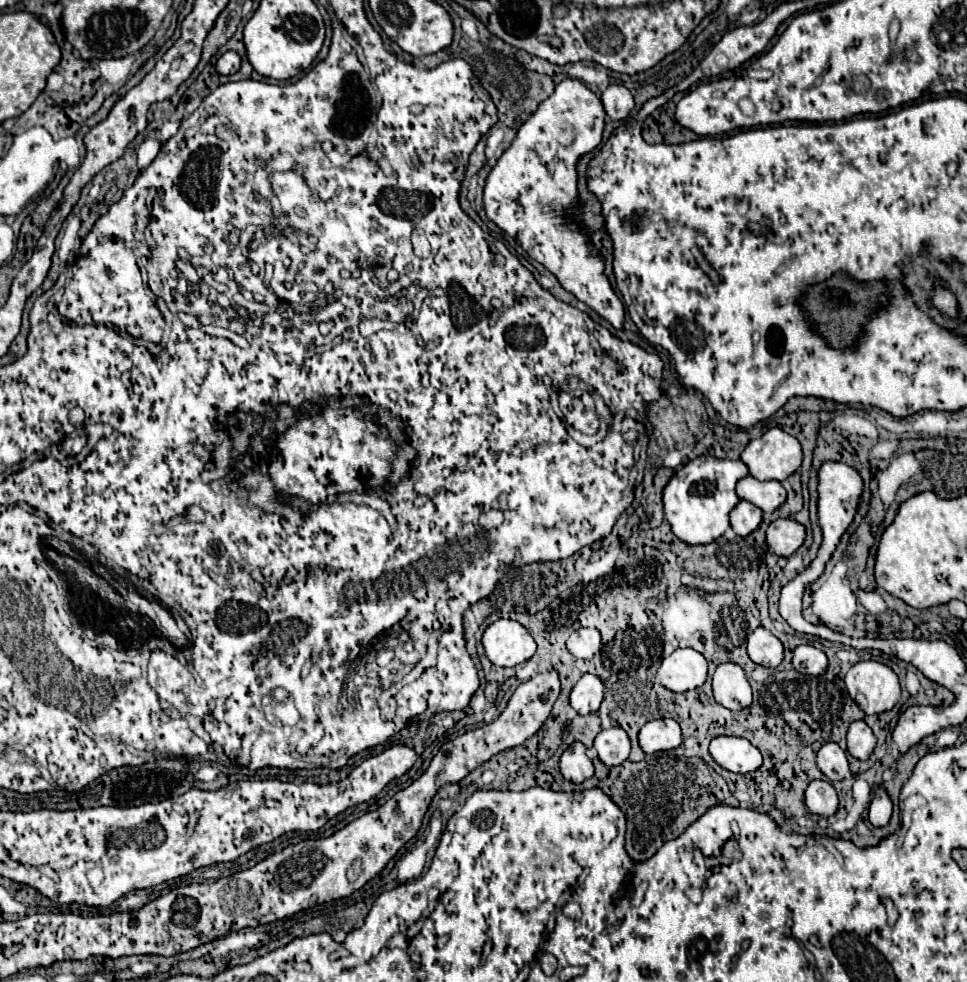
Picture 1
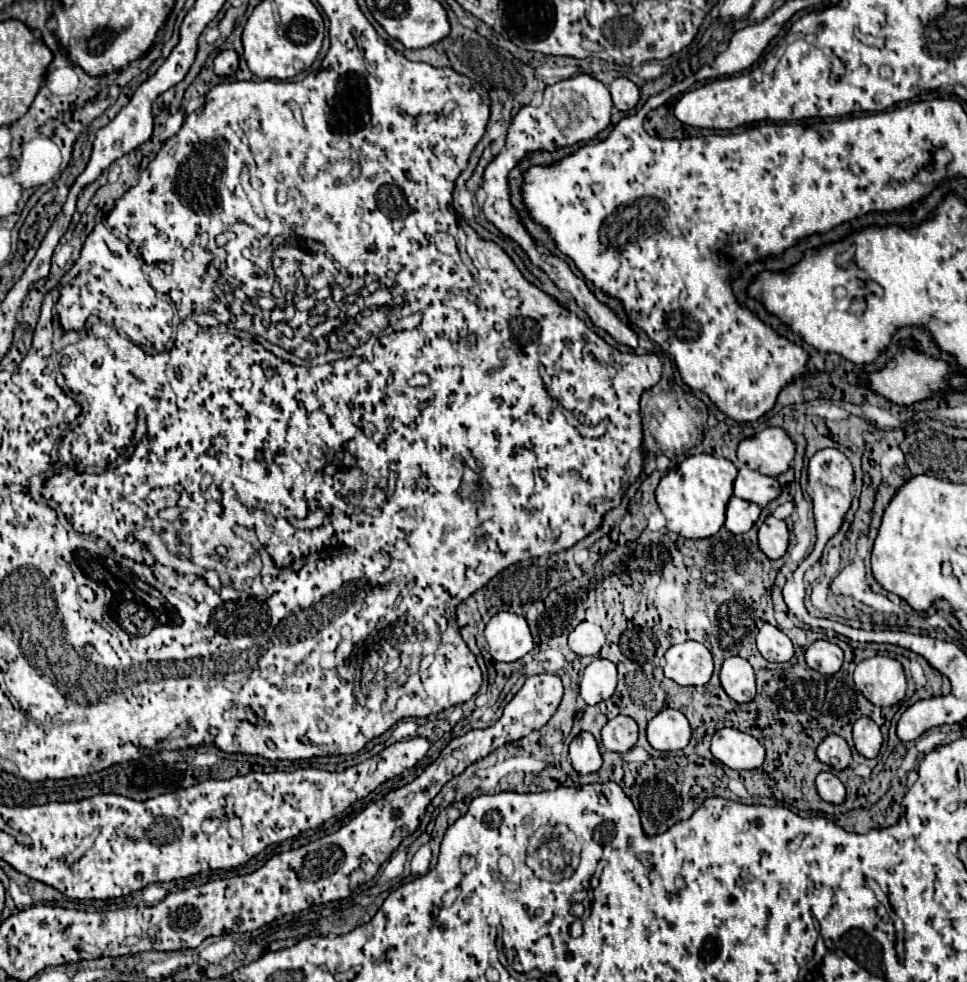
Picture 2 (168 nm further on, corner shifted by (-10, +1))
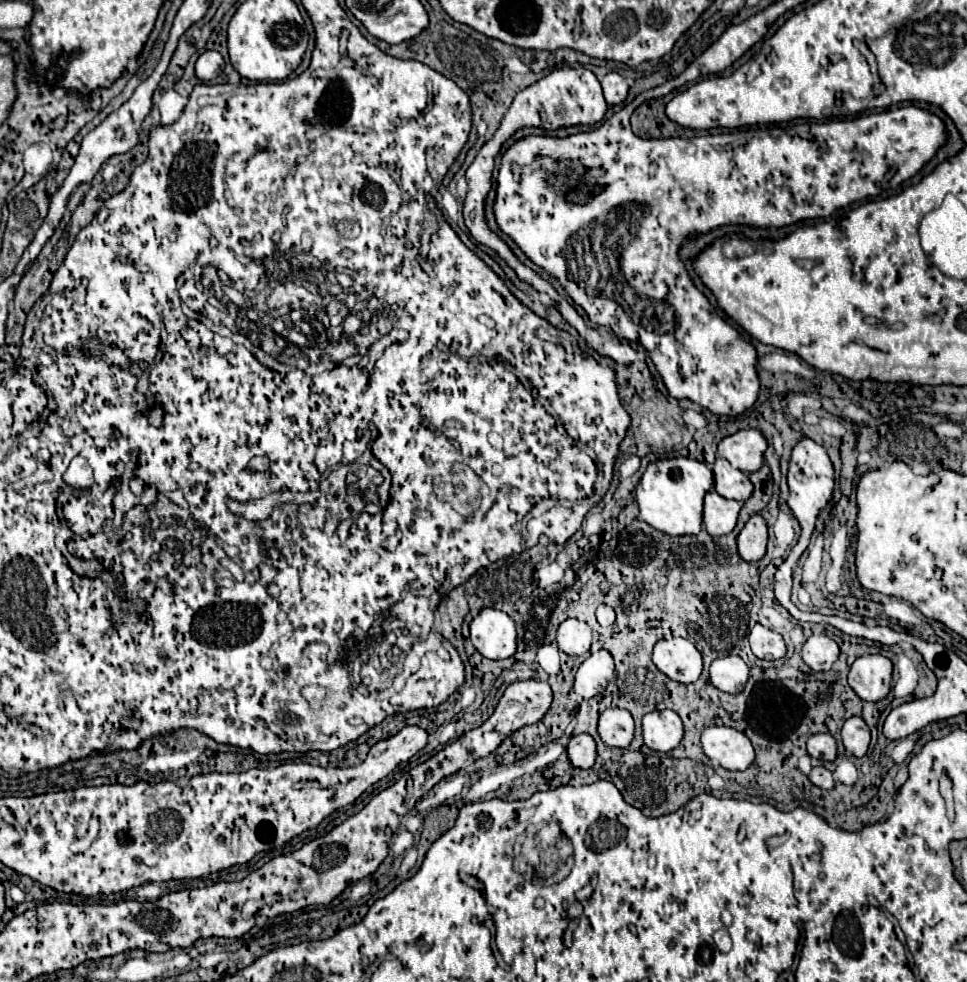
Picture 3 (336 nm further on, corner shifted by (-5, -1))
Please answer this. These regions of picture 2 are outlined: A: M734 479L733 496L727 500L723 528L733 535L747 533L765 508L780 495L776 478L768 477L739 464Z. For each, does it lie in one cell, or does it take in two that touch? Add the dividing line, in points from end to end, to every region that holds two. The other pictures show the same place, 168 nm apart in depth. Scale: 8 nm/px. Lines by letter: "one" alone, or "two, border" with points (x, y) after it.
A: two, border (733, 496), (750, 500), (760, 508)

